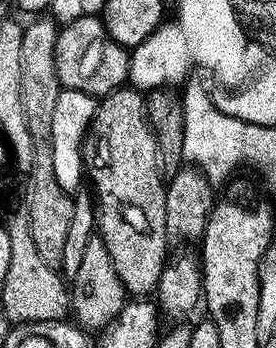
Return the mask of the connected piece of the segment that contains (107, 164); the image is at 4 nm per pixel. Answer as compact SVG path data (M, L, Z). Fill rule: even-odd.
M124 86L98 101L93 121L93 132L99 135L95 156L101 163L90 169L89 180L95 183L93 197L96 205L96 229L105 242L106 250L113 261L113 268L121 278L123 288L135 298L152 295L159 287L160 276L168 261L167 223L165 222L165 198L169 194L165 176L161 171L159 137L147 116L147 101L144 93L134 86Z

